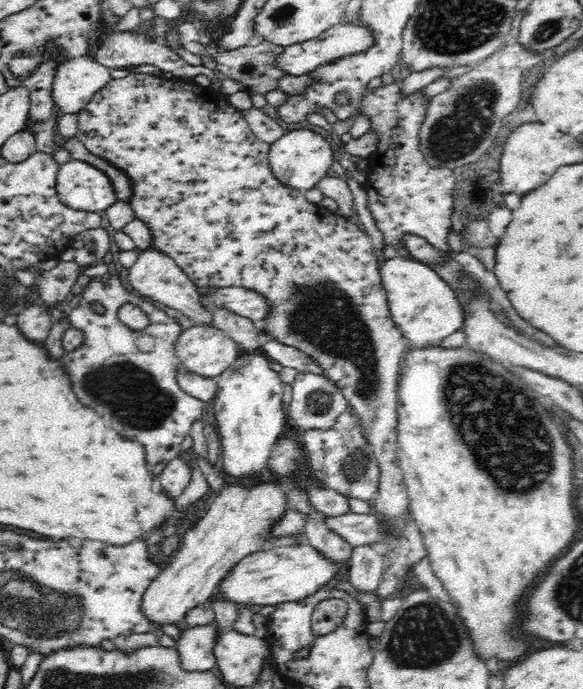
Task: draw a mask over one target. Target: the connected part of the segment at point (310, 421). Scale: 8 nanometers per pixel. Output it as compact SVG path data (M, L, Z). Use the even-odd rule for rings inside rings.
M298 371L290 386L292 386L292 401L286 406L286 414L294 426L299 426L301 432L331 427L336 417L349 407L347 395L343 393L342 387L336 385L336 381L324 372L316 374L312 371Z

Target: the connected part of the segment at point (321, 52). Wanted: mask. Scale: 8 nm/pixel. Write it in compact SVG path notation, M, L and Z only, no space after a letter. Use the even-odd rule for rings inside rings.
M359 14L356 18L346 20L346 22L340 20L332 28L329 28L326 32L311 41L286 46L284 51L278 54L278 61L280 61L279 68L295 76L312 74L317 69L342 61L343 58L355 57L356 54L366 53L367 50L370 50L376 44L378 44L378 39L376 39L374 29L364 22Z

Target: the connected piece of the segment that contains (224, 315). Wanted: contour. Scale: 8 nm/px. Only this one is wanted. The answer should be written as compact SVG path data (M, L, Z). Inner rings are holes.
M214 306L211 311L215 327L230 335L240 345L241 352L261 352L263 340L258 337L257 325L253 321L223 306Z

